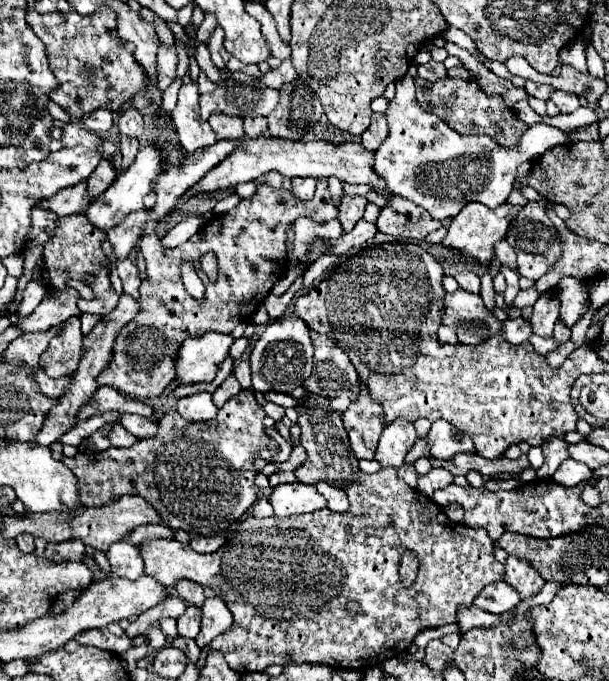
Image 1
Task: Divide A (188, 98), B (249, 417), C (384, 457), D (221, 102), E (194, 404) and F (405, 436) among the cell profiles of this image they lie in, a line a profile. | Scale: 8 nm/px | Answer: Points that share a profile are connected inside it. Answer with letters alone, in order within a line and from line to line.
A
B
C F
D
E

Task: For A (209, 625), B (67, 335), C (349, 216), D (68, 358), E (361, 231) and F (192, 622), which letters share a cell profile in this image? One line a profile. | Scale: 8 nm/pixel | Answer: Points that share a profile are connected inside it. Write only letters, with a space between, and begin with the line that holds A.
A
B D
C
E
F

